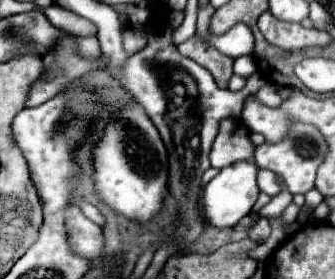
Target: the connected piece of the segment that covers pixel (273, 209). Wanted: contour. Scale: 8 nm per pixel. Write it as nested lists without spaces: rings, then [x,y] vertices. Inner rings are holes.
[[[276,175],[276,178],[281,187],[280,193],[278,193],[276,197],[272,197],[272,201],[270,201],[266,207],[260,209],[260,217],[266,217],[266,219],[270,219],[270,217],[278,217],[278,215],[292,203],[292,195],[288,193],[288,189],[283,180],[278,175]]]

